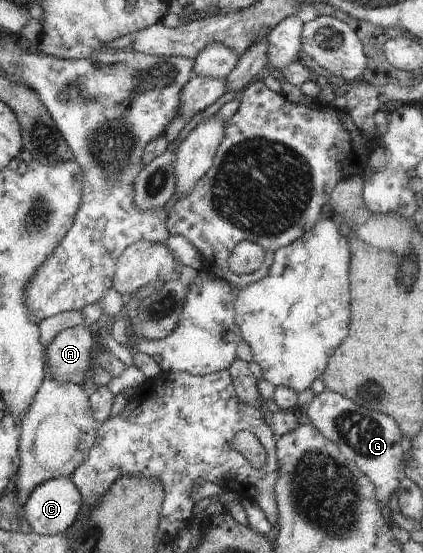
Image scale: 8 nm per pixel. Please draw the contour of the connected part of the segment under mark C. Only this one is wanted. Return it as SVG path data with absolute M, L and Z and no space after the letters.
M70 477L54 478L32 491L25 503L25 520L36 533L63 534L79 517L81 503Z

